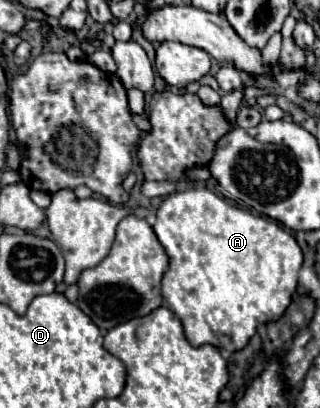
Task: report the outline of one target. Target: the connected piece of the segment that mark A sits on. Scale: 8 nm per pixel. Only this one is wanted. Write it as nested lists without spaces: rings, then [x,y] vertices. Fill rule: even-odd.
[[[192,187],[192,189],[186,189],[186,191],[178,191],[178,193],[172,193],[168,195],[160,207],[158,207],[158,213],[156,213],[156,225],[154,225],[154,233],[158,235],[160,243],[164,245],[166,249],[166,255],[170,257],[170,267],[168,271],[164,273],[162,277],[162,295],[164,299],[168,301],[168,309],[172,309],[172,313],[176,313],[176,317],[180,317],[182,325],[184,325],[184,333],[188,337],[188,341],[194,345],[194,347],[200,347],[200,345],[214,345],[220,349],[220,337],[222,335],[230,335],[232,337],[232,345],[236,351],[244,349],[246,343],[252,339],[252,335],[258,331],[260,325],[264,323],[272,323],[272,321],[278,321],[286,307],[292,303],[292,297],[296,293],[296,285],[298,285],[298,273],[300,273],[300,267],[304,263],[304,257],[302,257],[302,249],[300,245],[296,243],[294,235],[287,229],[284,229],[276,221],[268,221],[266,217],[253,214],[247,209],[237,207],[232,202],[226,200],[222,196],[214,195],[210,189],[206,187]]]

